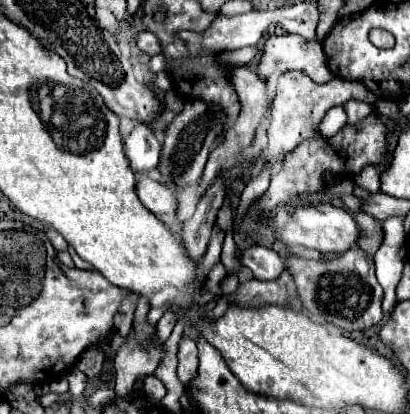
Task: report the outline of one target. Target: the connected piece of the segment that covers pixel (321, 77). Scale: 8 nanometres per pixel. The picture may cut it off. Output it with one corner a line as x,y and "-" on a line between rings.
274,35
270,39
266,39
262,51
260,51
260,61
256,63
256,75
266,81
272,75
280,75
286,71
304,71
314,83
326,83
330,81
334,75
330,73
328,65
326,65
326,55
322,51
320,43
308,43
302,45
304,41
298,35

